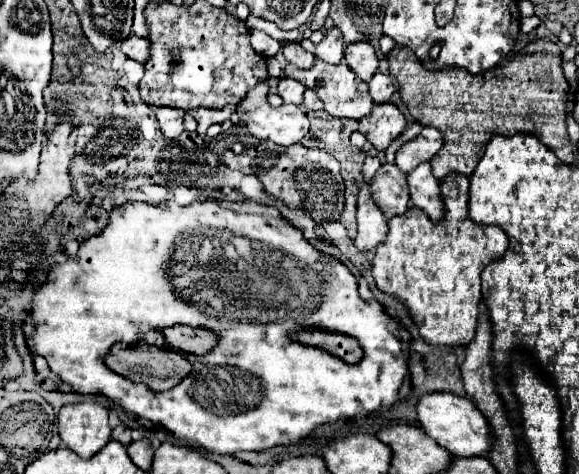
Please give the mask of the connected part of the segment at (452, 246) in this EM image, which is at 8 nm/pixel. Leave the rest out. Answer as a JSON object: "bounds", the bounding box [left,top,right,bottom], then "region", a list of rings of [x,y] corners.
{"bounds":[371,176,509,350],"region":[[[447,176],[441,182],[441,192],[445,220],[433,224],[419,208],[391,218],[387,240],[377,246],[371,272],[381,292],[399,298],[407,306],[409,316],[427,344],[451,350],[473,340],[481,302],[481,272],[489,262],[507,252],[509,240],[499,226],[479,226],[469,218],[467,176]]]}

